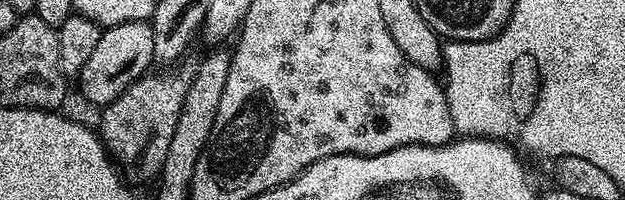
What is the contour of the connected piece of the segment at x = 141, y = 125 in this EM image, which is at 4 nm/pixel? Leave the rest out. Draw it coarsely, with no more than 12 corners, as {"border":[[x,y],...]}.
{"border":[[191,69],[147,71],[96,131],[125,179],[153,181]]}

